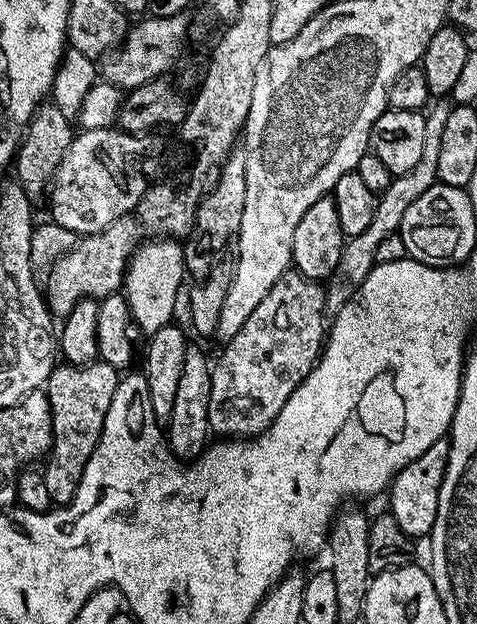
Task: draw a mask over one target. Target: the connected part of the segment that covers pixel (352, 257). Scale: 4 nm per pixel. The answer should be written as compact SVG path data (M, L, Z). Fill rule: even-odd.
M440 98L427 109L424 117L426 139L414 170L401 176L392 177L390 186L386 191L379 193L374 218L370 222L370 226L366 226L366 230L362 230L362 234L351 237L345 243L342 258L338 258L338 266L328 277L324 288L324 307L329 313L334 314L342 306L346 306L346 302L350 302L350 298L362 286L362 282L366 282L366 274L370 274L370 270L376 264L378 242L382 242L382 238L399 233L402 214L406 214L406 210L410 210L410 202L422 198L422 194L426 194L426 190L430 190L430 186L438 183L436 175L438 174L438 153L442 143L442 130L446 127L446 118L450 118L452 107L453 105L447 99Z

